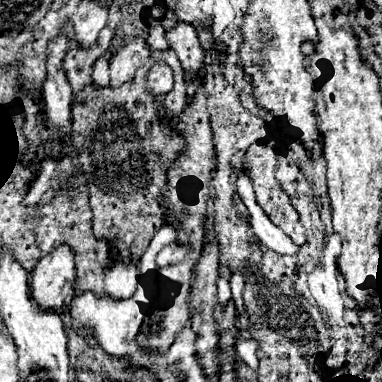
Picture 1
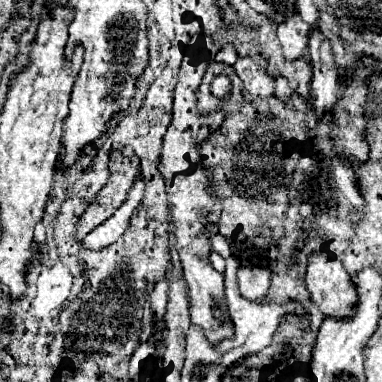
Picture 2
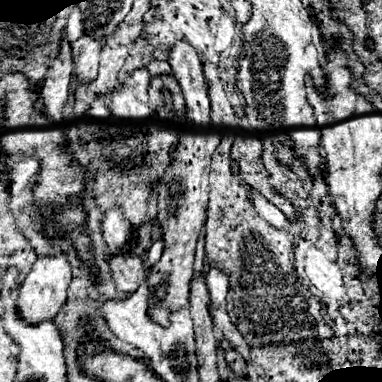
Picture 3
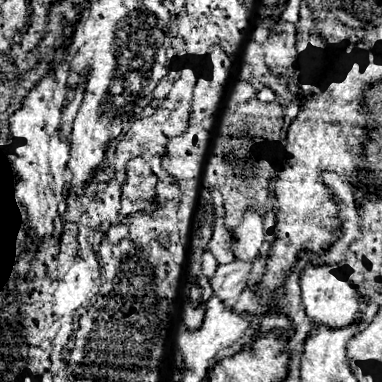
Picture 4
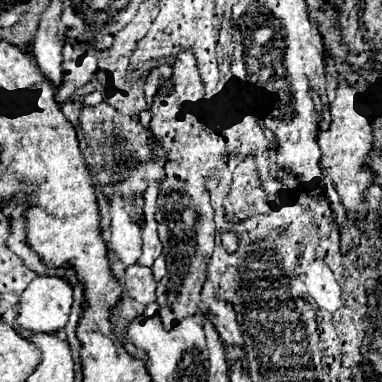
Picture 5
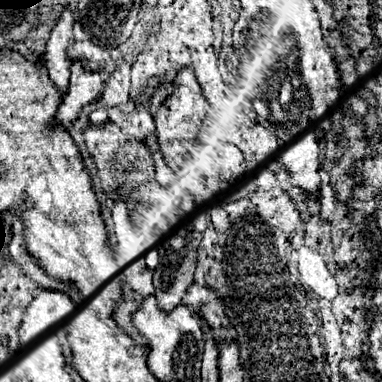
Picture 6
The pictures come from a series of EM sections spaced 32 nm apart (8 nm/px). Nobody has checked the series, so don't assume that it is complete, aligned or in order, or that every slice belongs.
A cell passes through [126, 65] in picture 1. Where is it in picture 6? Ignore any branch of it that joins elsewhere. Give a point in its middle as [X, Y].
[138, 126]

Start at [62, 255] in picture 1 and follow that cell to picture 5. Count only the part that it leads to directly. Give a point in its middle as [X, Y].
[45, 305]

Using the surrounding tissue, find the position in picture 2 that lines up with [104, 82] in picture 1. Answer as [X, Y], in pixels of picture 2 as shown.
[276, 88]

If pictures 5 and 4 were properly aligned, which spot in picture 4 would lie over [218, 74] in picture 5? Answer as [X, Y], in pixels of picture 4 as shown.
[180, 77]

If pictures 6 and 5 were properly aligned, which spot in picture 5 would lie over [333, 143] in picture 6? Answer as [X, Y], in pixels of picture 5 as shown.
[334, 143]

